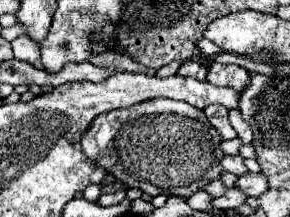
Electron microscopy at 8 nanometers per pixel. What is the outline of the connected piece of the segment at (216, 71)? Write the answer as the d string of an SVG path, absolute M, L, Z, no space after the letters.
M211 62L211 64L209 64L207 80L209 80L211 84L219 84L219 86L229 86L229 88L247 88L251 76L249 76L249 72L247 72L245 68L241 68L241 66Z

